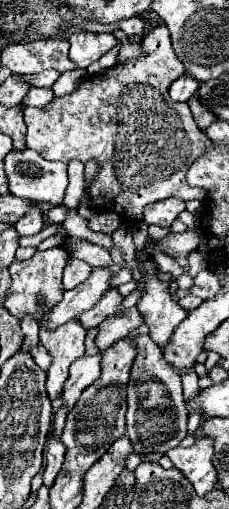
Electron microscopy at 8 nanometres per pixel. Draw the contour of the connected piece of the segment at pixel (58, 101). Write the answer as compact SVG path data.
M157 26L145 32L143 50L147 56L139 60L129 60L125 64L113 66L101 74L101 82L83 82L75 92L53 98L51 104L43 108L25 108L25 124L27 124L27 148L35 150L45 160L55 162L69 162L79 160L87 164L89 160L95 160L99 164L99 174L89 184L89 200L97 212L111 210L119 214L123 220L141 222L143 220L143 208L151 202L165 200L169 196L177 196L181 200L203 200L205 190L191 188L185 182L185 172L193 164L193 158L199 158L211 142L205 138L203 130L195 124L191 110L187 104L173 102L169 98L169 86L175 82L181 74L185 74L183 62L177 58L171 46L169 30L167 26Z

